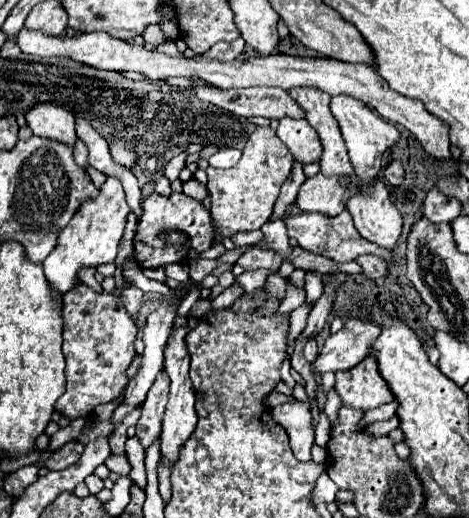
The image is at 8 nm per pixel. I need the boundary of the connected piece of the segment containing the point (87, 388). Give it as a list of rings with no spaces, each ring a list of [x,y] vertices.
[[[122,275],[124,283],[116,291],[94,291],[82,281],[76,283],[68,293],[62,295],[64,301],[64,357],[66,357],[66,391],[54,403],[54,411],[68,419],[90,417],[96,405],[114,401],[128,385],[128,367],[136,357],[134,341],[138,327],[126,313],[122,303],[122,291],[132,285],[130,279]]]

